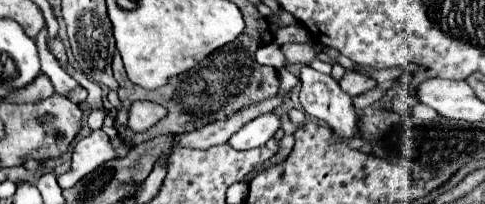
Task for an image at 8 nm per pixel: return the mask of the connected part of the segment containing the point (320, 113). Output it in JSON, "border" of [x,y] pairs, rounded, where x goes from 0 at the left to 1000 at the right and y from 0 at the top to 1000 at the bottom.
{"border":[[[625,324],[616,382],[625,539],[649,578],[670,588],[711,676],[732,667],[736,578],[728,549],[724,471],[711,461],[678,363],[662,363],[641,324]]]}

